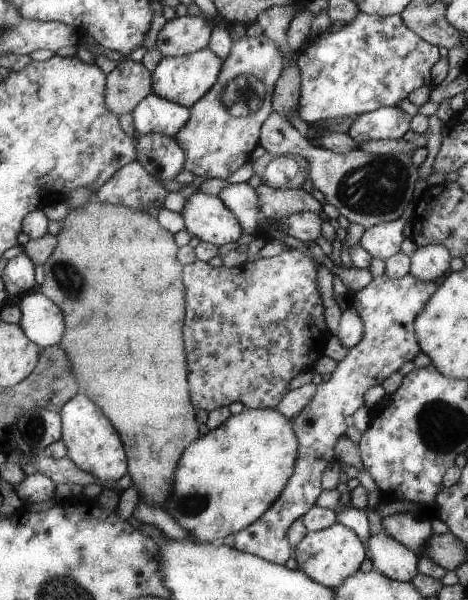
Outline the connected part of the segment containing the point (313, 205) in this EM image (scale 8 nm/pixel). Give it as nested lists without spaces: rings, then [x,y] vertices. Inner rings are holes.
[[[260,184],[256,190],[265,217],[279,219],[298,211],[321,212],[320,202],[306,189],[286,190]]]

